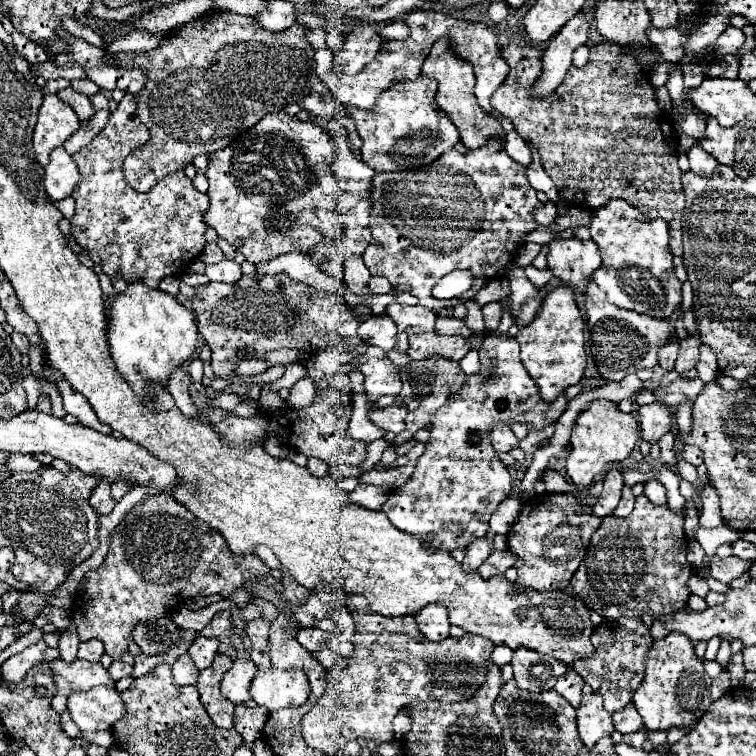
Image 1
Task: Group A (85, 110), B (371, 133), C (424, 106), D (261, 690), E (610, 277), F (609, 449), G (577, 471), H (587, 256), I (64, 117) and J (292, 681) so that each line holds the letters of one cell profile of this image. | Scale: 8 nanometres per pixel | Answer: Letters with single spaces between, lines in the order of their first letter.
A
B C
D J
E
F G
H
I

